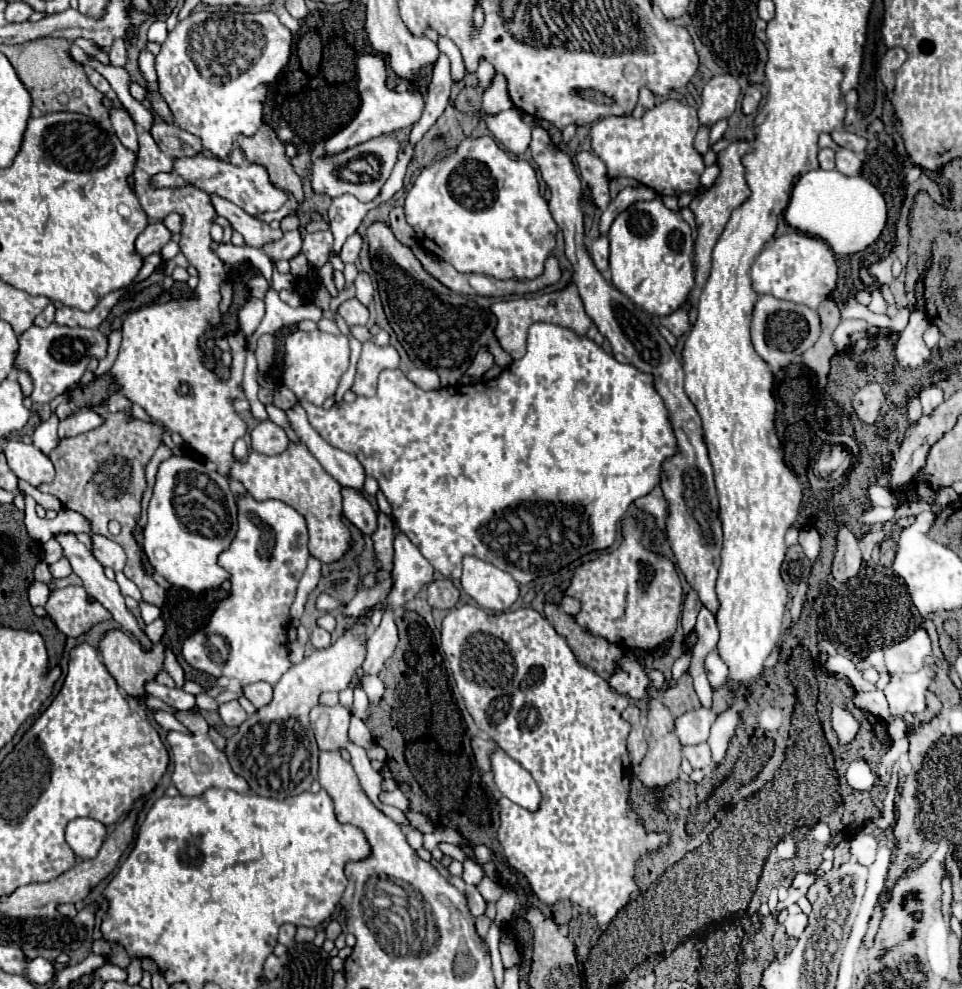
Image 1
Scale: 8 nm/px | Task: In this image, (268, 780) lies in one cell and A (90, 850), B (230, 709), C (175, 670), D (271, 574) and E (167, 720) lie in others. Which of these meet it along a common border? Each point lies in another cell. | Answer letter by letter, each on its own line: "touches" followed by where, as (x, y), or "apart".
A: apart
B: touches (242, 722)
C: apart
D: touches (283, 674)
E: apart

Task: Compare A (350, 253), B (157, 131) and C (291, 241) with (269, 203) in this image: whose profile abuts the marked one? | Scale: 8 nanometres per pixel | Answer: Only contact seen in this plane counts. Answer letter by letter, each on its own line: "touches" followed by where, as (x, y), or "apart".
A: apart
B: touches (187, 155)
C: apart

